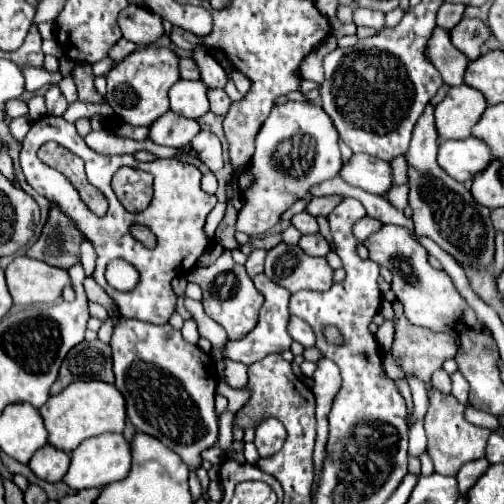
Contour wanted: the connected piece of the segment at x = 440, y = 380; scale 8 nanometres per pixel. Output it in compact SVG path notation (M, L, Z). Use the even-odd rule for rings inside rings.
M442 368L432 374L430 384L432 384L432 390L438 390L442 394L450 394L450 376Z

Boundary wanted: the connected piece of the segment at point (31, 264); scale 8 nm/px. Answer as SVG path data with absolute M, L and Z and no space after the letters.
M18 256L6 268L6 282L14 304L36 304L36 302L54 302L68 280L68 272L52 268L40 260Z

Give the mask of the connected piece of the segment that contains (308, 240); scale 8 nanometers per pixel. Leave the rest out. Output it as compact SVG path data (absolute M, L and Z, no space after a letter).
M302 236L298 246L308 254L308 256L326 256L330 252L328 242L324 240L324 236Z

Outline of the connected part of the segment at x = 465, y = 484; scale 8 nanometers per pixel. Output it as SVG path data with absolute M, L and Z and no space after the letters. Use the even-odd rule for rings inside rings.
M480 458L472 462L468 462L460 468L460 472L456 474L456 480L458 480L458 488L460 488L460 494L466 494L468 488L486 472L486 468L490 466L490 463L486 458Z

